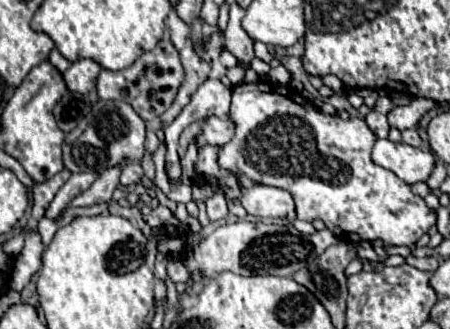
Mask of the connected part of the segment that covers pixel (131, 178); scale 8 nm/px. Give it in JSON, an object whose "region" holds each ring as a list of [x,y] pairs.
{"region":[[[126,162],[122,166],[122,174],[120,174],[120,184],[122,186],[132,186],[132,184],[138,184],[140,178],[142,178],[144,170],[138,162]]]}

